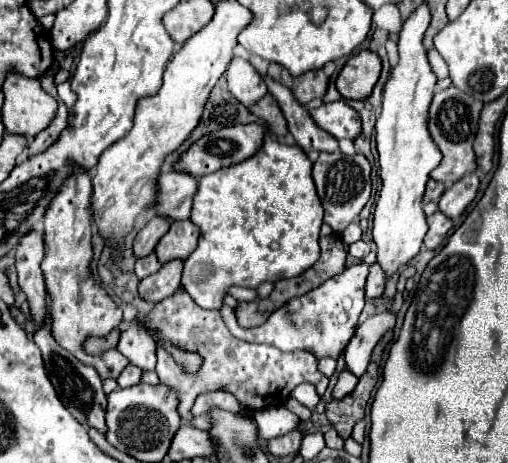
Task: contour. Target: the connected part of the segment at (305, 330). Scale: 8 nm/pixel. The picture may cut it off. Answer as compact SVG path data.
M360 262L356 266L346 268L342 274L332 276L318 288L306 292L304 296L288 300L284 306L280 306L276 312L270 314L270 318L258 326L258 328L240 328L236 324L234 310L230 306L222 306L222 318L228 330L244 340L244 342L254 342L254 344L272 344L280 348L282 352L292 352L298 348L312 350L318 358L324 356L340 356L350 342L350 336L354 336L360 312L364 308L364 282L368 276L368 264Z

